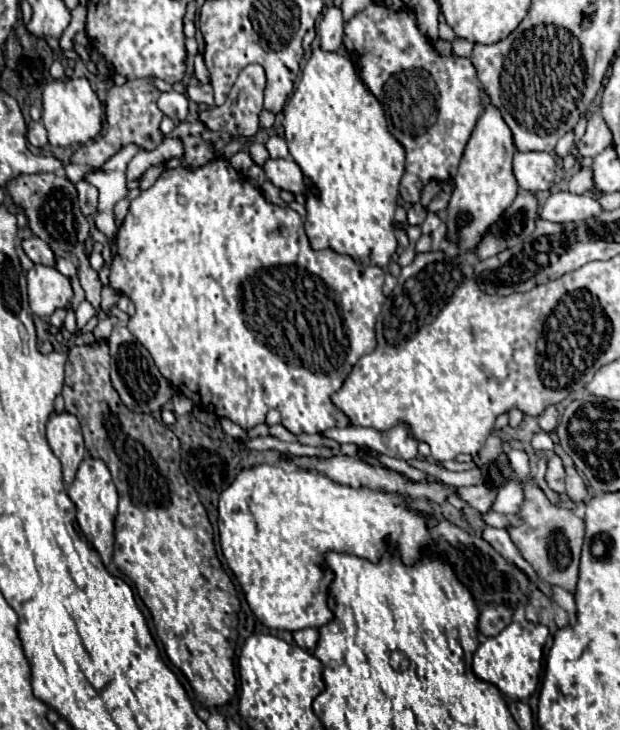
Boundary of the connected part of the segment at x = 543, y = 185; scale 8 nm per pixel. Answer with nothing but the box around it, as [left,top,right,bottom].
[513,152,555,190]

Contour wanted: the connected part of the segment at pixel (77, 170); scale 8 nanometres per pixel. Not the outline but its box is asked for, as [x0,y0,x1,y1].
[65,164,97,182]

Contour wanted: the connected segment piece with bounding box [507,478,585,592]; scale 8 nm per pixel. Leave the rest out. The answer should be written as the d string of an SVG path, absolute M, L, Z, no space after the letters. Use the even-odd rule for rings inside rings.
M527 478L523 486L523 504L517 510L519 524L507 528L513 544L519 554L531 564L539 578L547 580L553 586L561 586L569 592L575 592L577 572L579 572L579 554L585 538L585 522L567 508L559 508L547 500L543 490Z

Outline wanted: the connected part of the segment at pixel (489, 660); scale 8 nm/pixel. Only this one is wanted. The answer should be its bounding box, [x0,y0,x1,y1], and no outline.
[473,622,549,700]

